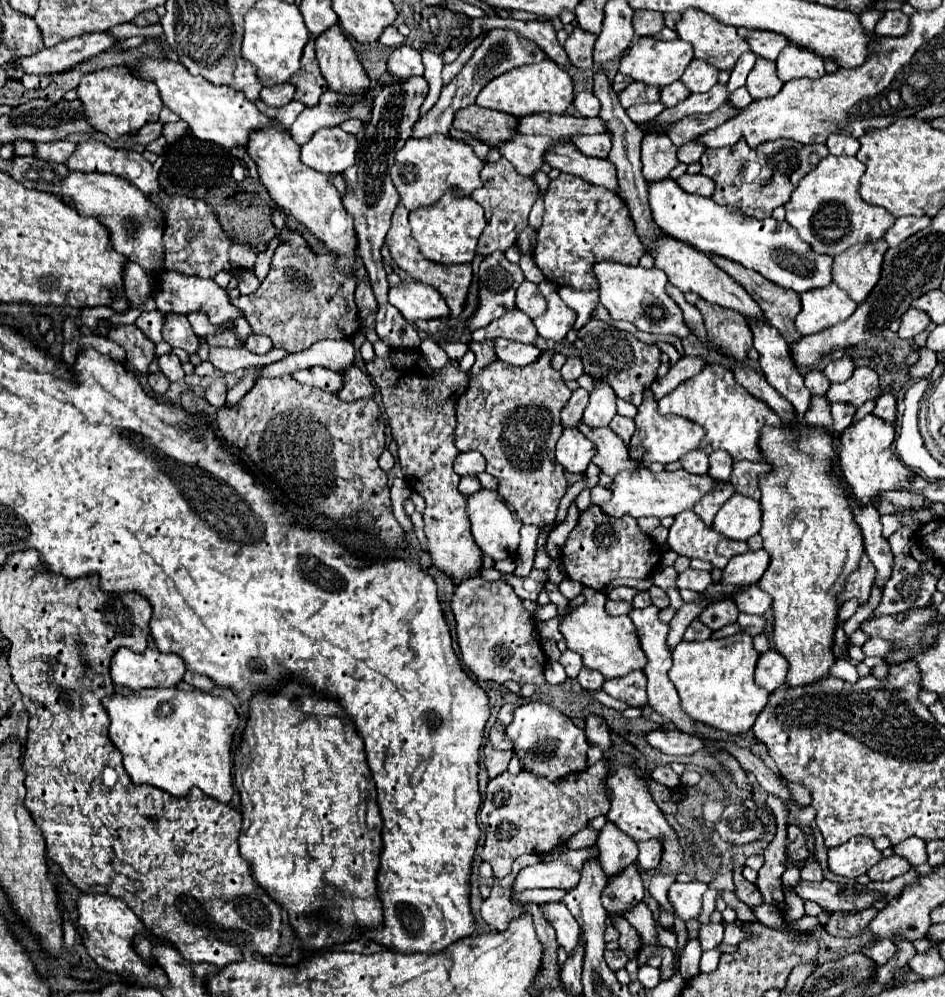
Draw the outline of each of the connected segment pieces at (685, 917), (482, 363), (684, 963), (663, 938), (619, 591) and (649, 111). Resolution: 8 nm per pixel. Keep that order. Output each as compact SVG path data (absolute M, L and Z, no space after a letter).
M692 881L692 883L674 883L668 891L670 903L676 911L676 915L686 923L690 919L698 921L702 913L702 895L708 889L706 883Z
M486 340L483 342L471 341L469 346L475 355L475 363L472 369L470 369L470 379L472 379L472 377L476 377L490 361L495 361L496 355L494 355L494 340Z
M694 937L688 941L684 953L682 953L682 959L680 959L680 975L684 979L690 979L694 977L700 969L698 969L698 963L700 963L700 953L702 953L702 947L700 947L700 939Z
M657 921L655 924L655 929L658 934L658 939L663 946L669 947L673 953L677 951L677 938L675 934L668 931L662 927L662 925Z
M616 587L608 593L608 599L616 599L616 601L632 601L632 597L636 595L638 591L634 587Z
M644 103L644 105L634 105L634 107L628 107L626 113L628 117L634 121L634 123L646 123L646 121L652 121L656 115L660 115L664 111L664 105L662 103Z

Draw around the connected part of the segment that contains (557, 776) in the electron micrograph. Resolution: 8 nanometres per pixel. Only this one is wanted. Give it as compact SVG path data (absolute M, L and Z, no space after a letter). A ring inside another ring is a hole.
M536 701L516 707L514 719L506 727L506 739L512 741L514 755L520 759L524 771L546 777L550 783L556 783L570 773L584 771L588 767L588 739L584 729L580 729L570 717L562 715L550 705Z

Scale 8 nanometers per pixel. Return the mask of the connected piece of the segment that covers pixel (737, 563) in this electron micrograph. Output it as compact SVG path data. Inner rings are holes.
M748 551L742 555L734 555L730 563L722 571L722 585L752 585L758 583L768 567L768 553L766 551Z

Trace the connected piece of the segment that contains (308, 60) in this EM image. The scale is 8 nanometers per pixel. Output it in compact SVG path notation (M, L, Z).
M310 39L304 47L302 53L302 67L300 71L290 79L290 83L296 87L294 99L302 101L306 107L314 107L320 99L320 95L328 89L326 79L322 77L318 69L318 59L316 59L316 49L314 49L314 39Z

